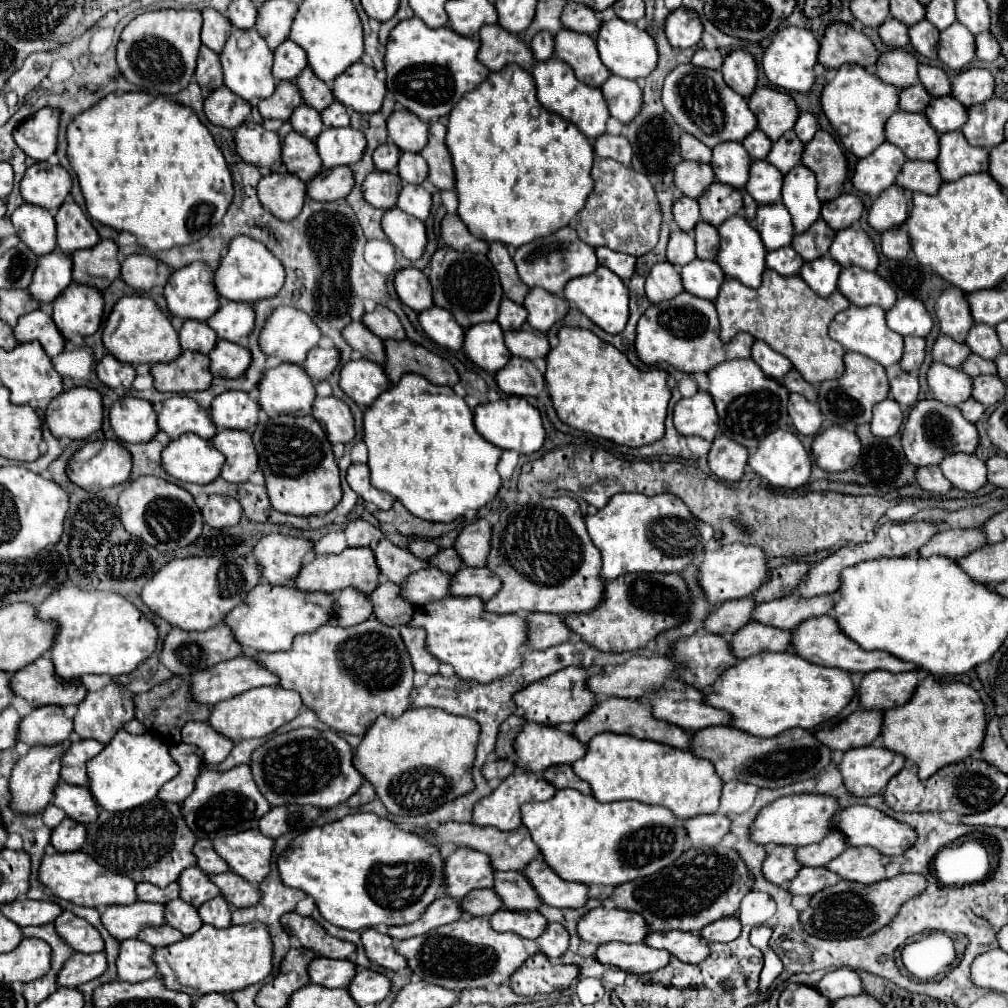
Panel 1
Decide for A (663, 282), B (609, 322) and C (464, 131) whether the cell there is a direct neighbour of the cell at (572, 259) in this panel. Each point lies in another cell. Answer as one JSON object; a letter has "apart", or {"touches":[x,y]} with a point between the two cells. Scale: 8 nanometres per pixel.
{"A":"apart","B":{"touches":[578,276]},"C":{"touches":[545,236]}}

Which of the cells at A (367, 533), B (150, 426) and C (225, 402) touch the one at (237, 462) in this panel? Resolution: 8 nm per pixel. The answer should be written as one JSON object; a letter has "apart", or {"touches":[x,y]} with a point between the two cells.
{"A":"apart","B":"apart","C":{"touches":[234,429]}}

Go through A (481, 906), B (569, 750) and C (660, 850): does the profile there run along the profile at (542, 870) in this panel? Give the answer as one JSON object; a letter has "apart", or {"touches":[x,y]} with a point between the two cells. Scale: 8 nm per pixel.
{"A":"apart","B":"apart","C":{"touches":[560,876]}}

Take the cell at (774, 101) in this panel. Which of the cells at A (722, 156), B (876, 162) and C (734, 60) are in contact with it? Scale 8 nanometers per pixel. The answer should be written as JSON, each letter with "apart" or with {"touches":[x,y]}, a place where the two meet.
{"A":"apart","B":"apart","C":{"touches":[754,90]}}

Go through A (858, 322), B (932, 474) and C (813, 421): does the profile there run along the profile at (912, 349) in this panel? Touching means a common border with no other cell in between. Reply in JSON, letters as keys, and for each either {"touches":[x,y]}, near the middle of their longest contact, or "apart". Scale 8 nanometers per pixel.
{"A":{"touches":[903,350]},"B":"apart","C":"apart"}

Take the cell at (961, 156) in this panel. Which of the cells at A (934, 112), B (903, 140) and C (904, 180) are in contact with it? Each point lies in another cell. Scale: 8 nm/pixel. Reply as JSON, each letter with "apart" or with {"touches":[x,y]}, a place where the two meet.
{"A":{"touches":[950,131]},"B":{"touches":[939,148]},"C":{"touches":[939,172]}}

